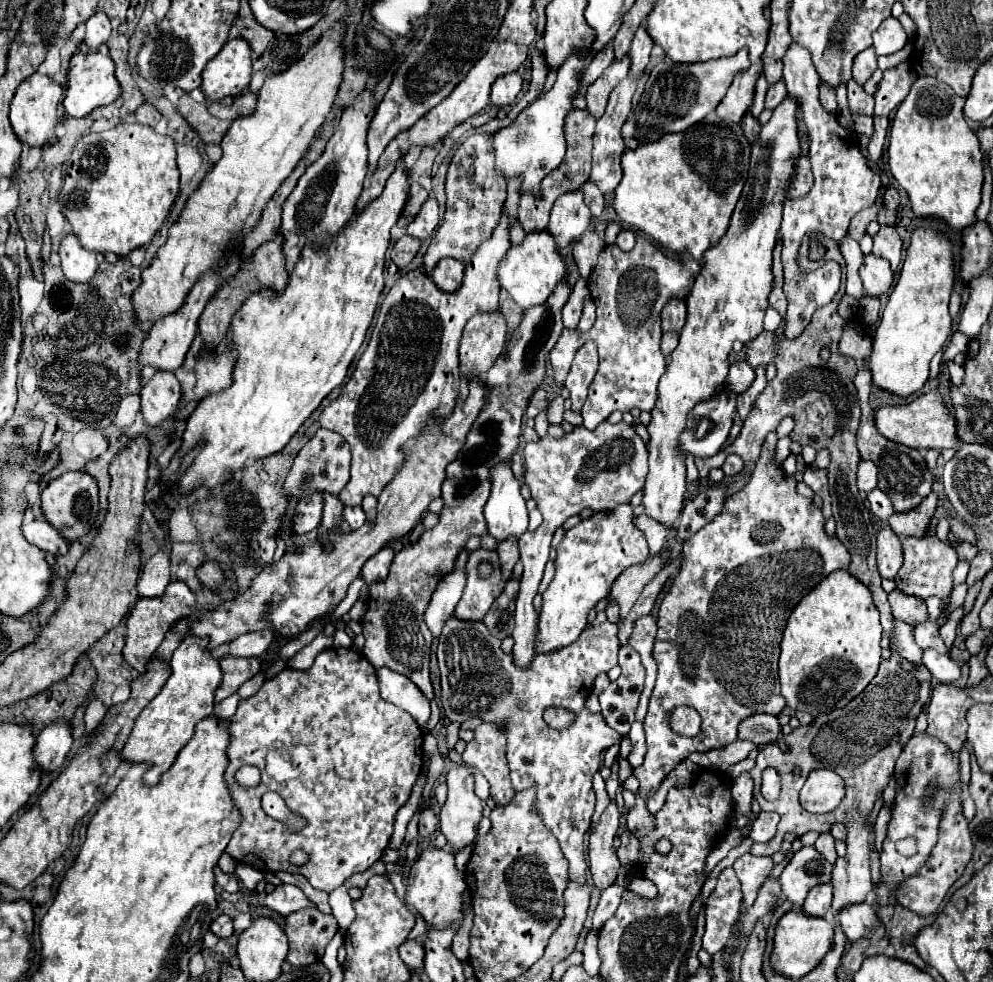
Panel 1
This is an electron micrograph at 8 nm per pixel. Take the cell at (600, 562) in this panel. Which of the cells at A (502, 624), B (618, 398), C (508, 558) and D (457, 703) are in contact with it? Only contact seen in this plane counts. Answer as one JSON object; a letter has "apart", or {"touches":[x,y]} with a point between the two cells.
{"A":"apart","B":"apart","C":"apart","D":{"touches":[564,647]}}

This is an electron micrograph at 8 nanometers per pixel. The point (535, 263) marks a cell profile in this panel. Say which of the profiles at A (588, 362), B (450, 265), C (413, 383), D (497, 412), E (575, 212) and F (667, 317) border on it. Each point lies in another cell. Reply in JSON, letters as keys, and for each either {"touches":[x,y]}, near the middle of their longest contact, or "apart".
{"A":"apart","B":"apart","C":{"touches":[497,266]},"D":{"touches":[546,297]},"E":{"touches":[553,240]},"F":"apart"}

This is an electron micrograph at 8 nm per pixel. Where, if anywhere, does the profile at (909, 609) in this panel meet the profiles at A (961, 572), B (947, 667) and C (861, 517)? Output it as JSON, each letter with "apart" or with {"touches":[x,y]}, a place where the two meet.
{"A":"apart","B":"apart","C":{"touches":[890,606]}}

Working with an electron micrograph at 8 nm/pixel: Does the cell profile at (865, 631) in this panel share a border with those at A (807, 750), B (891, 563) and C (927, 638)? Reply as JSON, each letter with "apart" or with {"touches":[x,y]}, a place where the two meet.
{"A":{"touches":[854,697]},"B":"apart","C":"apart"}

